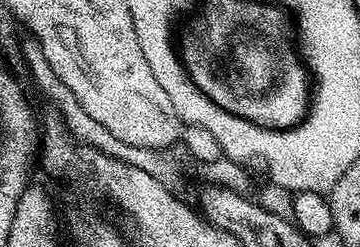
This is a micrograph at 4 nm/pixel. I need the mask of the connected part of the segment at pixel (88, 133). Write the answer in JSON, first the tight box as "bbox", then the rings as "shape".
{"bbox":[22,35,182,193],"shape":[[[27,35],[26,39],[23,40],[22,54],[28,64],[29,70],[32,72],[37,86],[50,99],[58,102],[60,106],[60,108],[58,108],[59,113],[66,122],[67,130],[75,139],[88,146],[103,150],[106,154],[112,155],[113,158],[120,159],[124,163],[132,164],[133,167],[139,168],[142,172],[147,172],[148,176],[155,177],[155,179],[164,187],[168,188],[169,191],[177,193],[180,190],[182,168],[179,160],[172,154],[174,153],[173,151],[126,144],[124,141],[116,139],[116,136],[113,136],[108,128],[105,128],[104,125],[93,120],[92,116],[88,116],[83,106],[75,100],[75,96],[72,95],[72,90],[53,72],[52,66],[48,64],[48,60],[45,59],[43,45],[40,44],[40,40],[34,35]]]}

